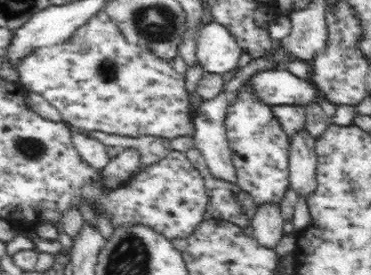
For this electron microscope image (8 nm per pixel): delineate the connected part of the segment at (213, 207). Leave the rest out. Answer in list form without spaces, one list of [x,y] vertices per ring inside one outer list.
[[[197,148],[185,151],[185,156],[204,178],[211,215],[215,219],[231,222],[241,228],[250,226],[257,210],[253,198],[243,192],[237,182],[225,182],[223,179],[214,178]]]

